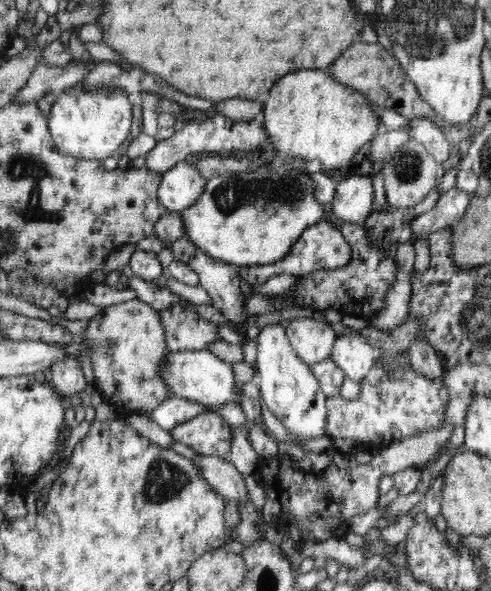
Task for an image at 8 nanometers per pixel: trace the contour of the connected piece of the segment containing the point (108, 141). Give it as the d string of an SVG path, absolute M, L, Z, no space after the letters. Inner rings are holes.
M68 88L54 97L48 114L48 130L62 154L77 159L103 161L106 157L116 155L118 147L129 135L133 119L131 107L128 93L119 88Z

